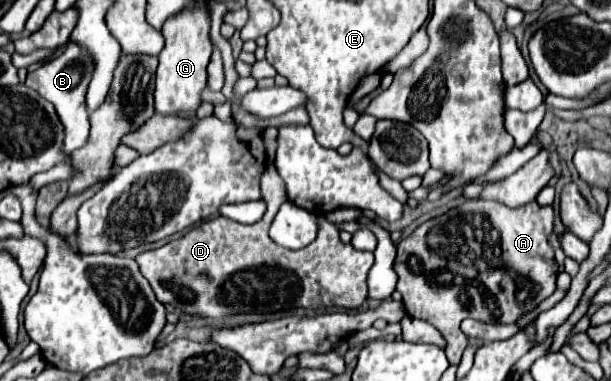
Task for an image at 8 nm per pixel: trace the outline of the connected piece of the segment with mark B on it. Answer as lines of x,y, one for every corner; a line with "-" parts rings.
68,42
64,54
48,60
46,64
42,64
38,70
30,72
26,78
26,86
36,90
42,98
46,98
48,102
54,104
62,126
66,128
64,132
64,146
62,146
62,154
68,156
72,150
86,146
88,142
88,134
90,134
90,122
88,122
88,110
86,110
86,88
92,76
92,60
74,44

